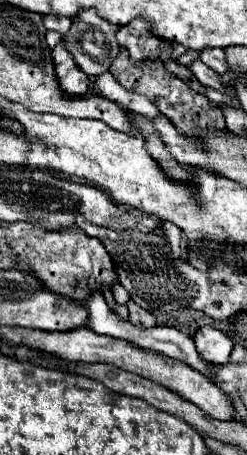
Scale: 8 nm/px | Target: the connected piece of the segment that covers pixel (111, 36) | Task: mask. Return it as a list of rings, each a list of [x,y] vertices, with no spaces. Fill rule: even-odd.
[[[73,20],[73,26],[65,36],[47,32],[47,44],[53,48],[63,38],[65,48],[75,56],[77,66],[89,76],[99,76],[101,72],[109,70],[119,52],[115,32],[117,26],[107,20],[89,22],[87,26],[81,24],[79,28],[77,20]]]

